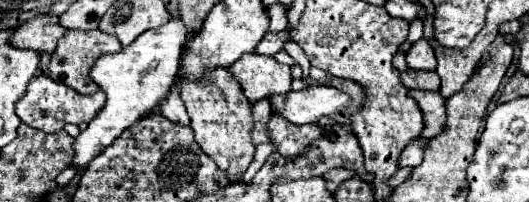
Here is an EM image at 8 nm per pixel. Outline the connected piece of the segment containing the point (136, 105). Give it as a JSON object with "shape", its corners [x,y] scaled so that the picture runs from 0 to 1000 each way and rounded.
{"shape":[[[319,94],[312,124],[267,163],[244,233],[233,233],[225,262],[191,272],[191,292],[172,342],[172,391],[202,460],[202,510],[191,559],[168,609],[168,629],[153,649],[138,698],[142,767],[134,817],[146,847],[164,837],[168,807],[240,629],[248,629],[270,569],[282,569],[304,520],[304,500],[316,490],[331,421],[331,371],[338,351],[342,262],[353,193],[357,144],[350,114],[342,94]]]}

